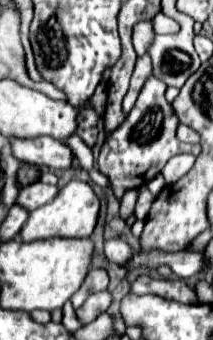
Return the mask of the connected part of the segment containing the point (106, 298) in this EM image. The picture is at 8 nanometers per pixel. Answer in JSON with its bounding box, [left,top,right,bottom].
[77,290,111,324]

